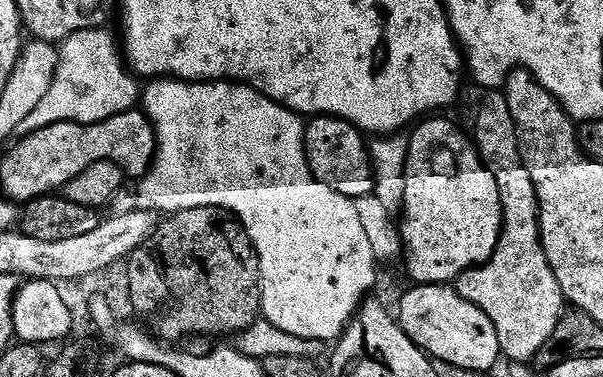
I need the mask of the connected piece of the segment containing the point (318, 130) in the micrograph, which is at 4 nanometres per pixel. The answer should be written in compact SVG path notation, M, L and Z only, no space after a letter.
M318 115L305 123L305 156L315 178L335 193L354 200L374 194L373 162L366 136L346 119Z

